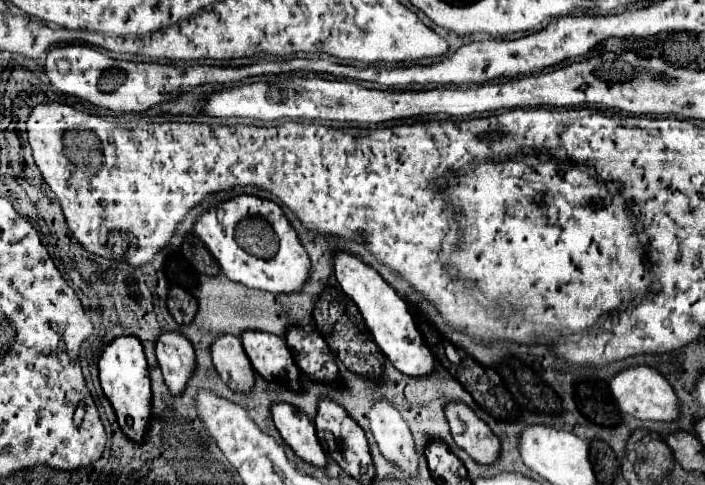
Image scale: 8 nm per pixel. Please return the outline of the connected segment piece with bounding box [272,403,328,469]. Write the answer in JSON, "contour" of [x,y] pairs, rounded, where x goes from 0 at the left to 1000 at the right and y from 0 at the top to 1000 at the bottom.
{"contour":[[[394,831],[386,835],[386,860],[406,918],[411,918],[426,946],[454,967],[465,959],[465,942],[454,922],[448,885],[428,847],[420,847],[414,835]]]}

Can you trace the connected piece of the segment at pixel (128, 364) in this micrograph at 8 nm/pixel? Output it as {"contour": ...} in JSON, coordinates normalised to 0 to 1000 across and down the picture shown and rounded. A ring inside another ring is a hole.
{"contour":[[[193,695],[162,699],[148,720],[139,761],[142,761],[142,790],[148,802],[148,814],[159,831],[167,860],[167,876],[173,880],[176,897],[196,918],[204,913],[204,901],[213,880],[213,860],[216,860],[216,802],[213,802],[210,748],[201,724],[201,707]]]}

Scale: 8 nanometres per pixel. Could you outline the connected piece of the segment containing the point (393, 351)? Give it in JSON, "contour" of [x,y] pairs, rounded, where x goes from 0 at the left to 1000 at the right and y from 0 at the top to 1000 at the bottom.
{"contour":[[[479,518],[474,526],[474,559],[477,559],[477,575],[485,592],[485,600],[508,629],[525,687],[530,691],[530,703],[536,707],[542,728],[550,736],[550,744],[565,765],[570,765],[573,773],[582,773],[582,777],[613,773],[618,765],[618,740],[616,740],[613,724],[607,720],[607,711],[601,707],[601,699],[587,666],[587,654],[582,649],[579,629],[562,608],[562,600],[525,546],[516,546],[508,530],[502,530],[496,522]]]}

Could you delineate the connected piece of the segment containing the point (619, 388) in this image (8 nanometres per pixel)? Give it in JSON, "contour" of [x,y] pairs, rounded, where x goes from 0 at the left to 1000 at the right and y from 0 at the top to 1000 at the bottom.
{"contour":[[[916,753],[908,757],[896,757],[888,765],[879,765],[868,786],[865,786],[865,806],[877,831],[877,839],[902,860],[902,864],[913,864],[913,868],[959,868],[965,860],[965,827],[953,802],[953,794],[930,765],[922,761]]]}

